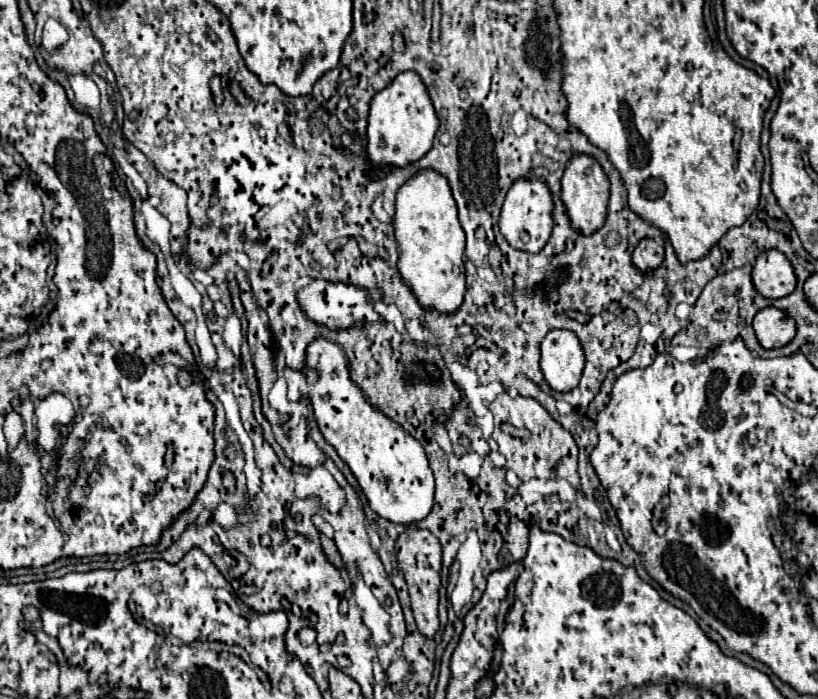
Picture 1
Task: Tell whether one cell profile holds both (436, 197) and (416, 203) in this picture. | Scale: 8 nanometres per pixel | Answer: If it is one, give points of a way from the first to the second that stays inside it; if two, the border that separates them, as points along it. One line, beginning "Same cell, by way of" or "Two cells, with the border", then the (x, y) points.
Same cell, by way of (427, 203)

